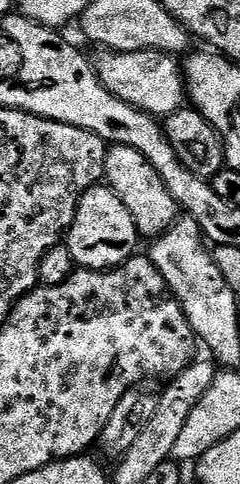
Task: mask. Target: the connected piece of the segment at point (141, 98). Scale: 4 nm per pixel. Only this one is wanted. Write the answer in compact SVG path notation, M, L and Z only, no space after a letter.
M106 49L100 50L98 54L99 56L94 56L93 59L95 72L101 85L105 85L105 89L109 89L113 97L156 117L172 115L174 111L179 111L185 106L185 80L180 60L176 56L168 55L165 51L108 51Z

